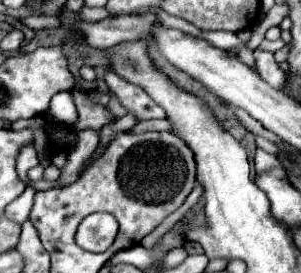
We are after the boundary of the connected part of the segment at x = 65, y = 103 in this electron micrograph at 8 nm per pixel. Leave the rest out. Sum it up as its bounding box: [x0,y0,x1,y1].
[49,91,77,125]

